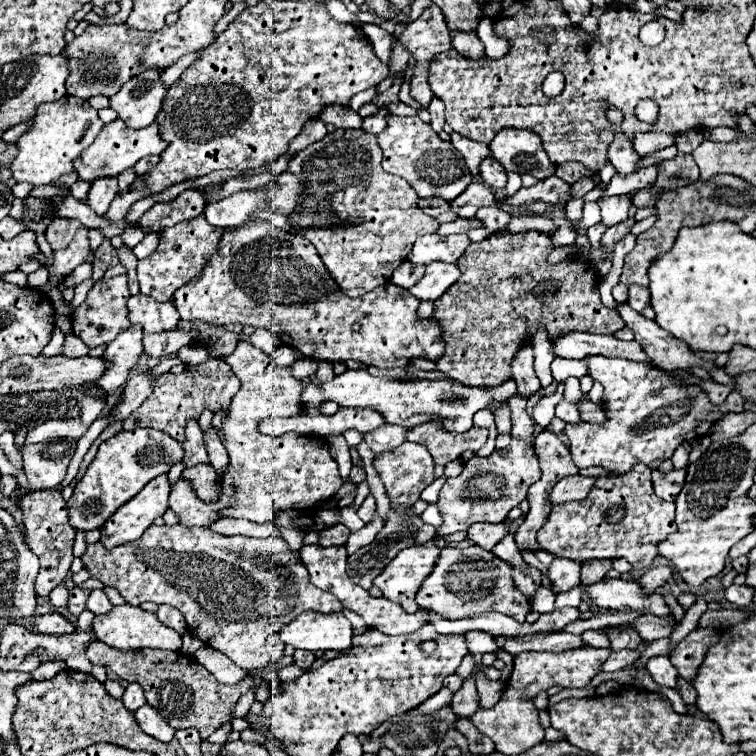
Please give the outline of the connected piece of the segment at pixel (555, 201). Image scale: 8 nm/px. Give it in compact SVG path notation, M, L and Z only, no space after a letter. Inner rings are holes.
M551 176L529 188L521 186L521 190L515 192L513 196L507 196L505 202L509 206L523 206L523 204L531 204L535 200L541 200L545 204L564 206L571 199L571 186L557 176Z

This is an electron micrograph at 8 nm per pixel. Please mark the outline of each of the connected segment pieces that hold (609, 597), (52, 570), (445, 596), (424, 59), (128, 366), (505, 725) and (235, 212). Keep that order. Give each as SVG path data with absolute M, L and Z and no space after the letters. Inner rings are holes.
M603 578L601 582L587 586L587 594L591 602L601 610L641 610L655 616L671 616L671 608L665 604L665 598L661 594L643 596L641 586L631 580Z
M45 490L45 492L29 492L19 500L19 506L23 510L23 522L25 522L25 534L27 534L27 546L33 554L41 560L41 570L35 582L37 596L49 596L51 590L67 576L69 566L73 562L73 542L75 542L75 530L69 524L67 516L67 504L61 498L57 490Z
M499 558L489 562L437 562L433 572L423 582L421 590L417 592L417 604L421 610L437 612L447 620L459 620L463 616L477 616L481 612L501 612L517 622L525 622L527 612L531 610L531 602L525 594L517 592L511 580L511 566Z
M437 6L425 8L423 14L403 30L399 42L415 60L411 76L411 96L421 106L427 108L433 98L429 96L429 84L427 84L429 62L435 54L453 48L451 34L445 24L445 18L441 16L441 10Z
M139 324L127 328L121 332L103 352L105 360L105 374L97 380L97 386L101 386L105 392L117 392L127 378L129 372L137 366L141 354L143 354L143 344L141 344L143 330Z
M585 646L579 650L567 650L567 652L523 652L523 654L517 654L515 662L513 662L513 672L511 672L509 680L505 682L505 692L499 702L489 710L485 710L485 708L477 710L469 720L481 734L485 734L493 740L497 752L521 754L545 740L545 730L539 724L539 710L534 706L533 698L539 692L549 690L551 686L567 686L567 688L587 686L593 680L593 676L597 676L601 672L601 666L609 654L611 654L611 650L601 650L601 648L593 648L593 646L589 646L589 648Z
M245 190L245 192L235 192L225 200L219 200L215 204L207 204L203 210L203 216L209 224L217 228L227 228L227 226L239 226L249 222L249 216L261 208L267 208L267 192L265 190Z

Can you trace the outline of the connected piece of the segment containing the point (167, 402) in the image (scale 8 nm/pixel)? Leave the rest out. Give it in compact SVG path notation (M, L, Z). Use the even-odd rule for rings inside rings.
M211 358L196 366L187 366L181 374L167 372L155 380L153 392L149 394L149 398L141 404L141 408L137 408L137 412L133 412L123 422L123 428L133 430L139 426L149 426L149 428L161 430L181 442L181 440L185 440L185 424L189 420L197 420L203 410L211 410L213 414L217 414L221 410L229 412L229 404L231 404L233 396L237 394L237 390L239 390L239 380L231 372L231 368L227 368L223 364L223 360Z

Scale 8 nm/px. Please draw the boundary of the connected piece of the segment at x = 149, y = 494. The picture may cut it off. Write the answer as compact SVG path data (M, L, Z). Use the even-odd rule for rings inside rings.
M157 476L157 480L149 482L101 526L101 544L105 548L115 548L141 538L153 520L163 516L169 508L169 492L167 476Z

